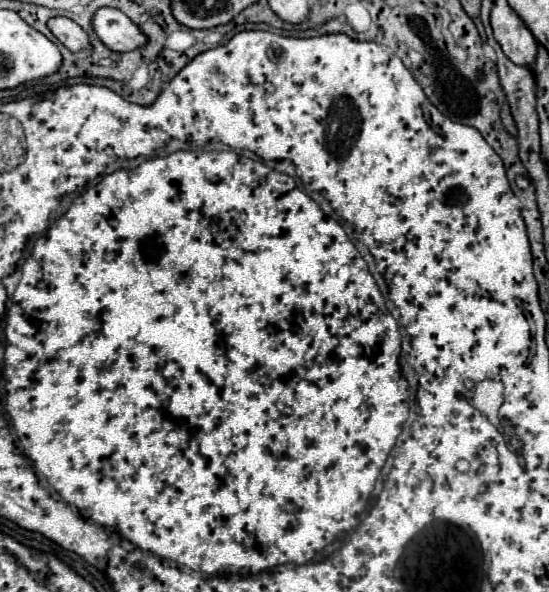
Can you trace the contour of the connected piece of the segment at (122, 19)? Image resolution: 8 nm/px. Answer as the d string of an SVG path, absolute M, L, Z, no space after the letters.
M100 7L94 13L92 29L108 49L118 53L146 45L146 37L142 35L142 31L122 11L112 7Z

